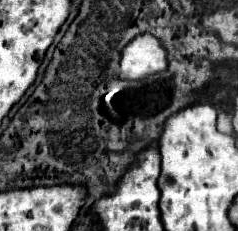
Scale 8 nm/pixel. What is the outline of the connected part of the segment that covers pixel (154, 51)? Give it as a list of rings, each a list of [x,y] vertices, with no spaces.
[[[141,32],[123,48],[117,78],[143,80],[167,70],[167,66],[167,48],[163,42],[151,32]]]

